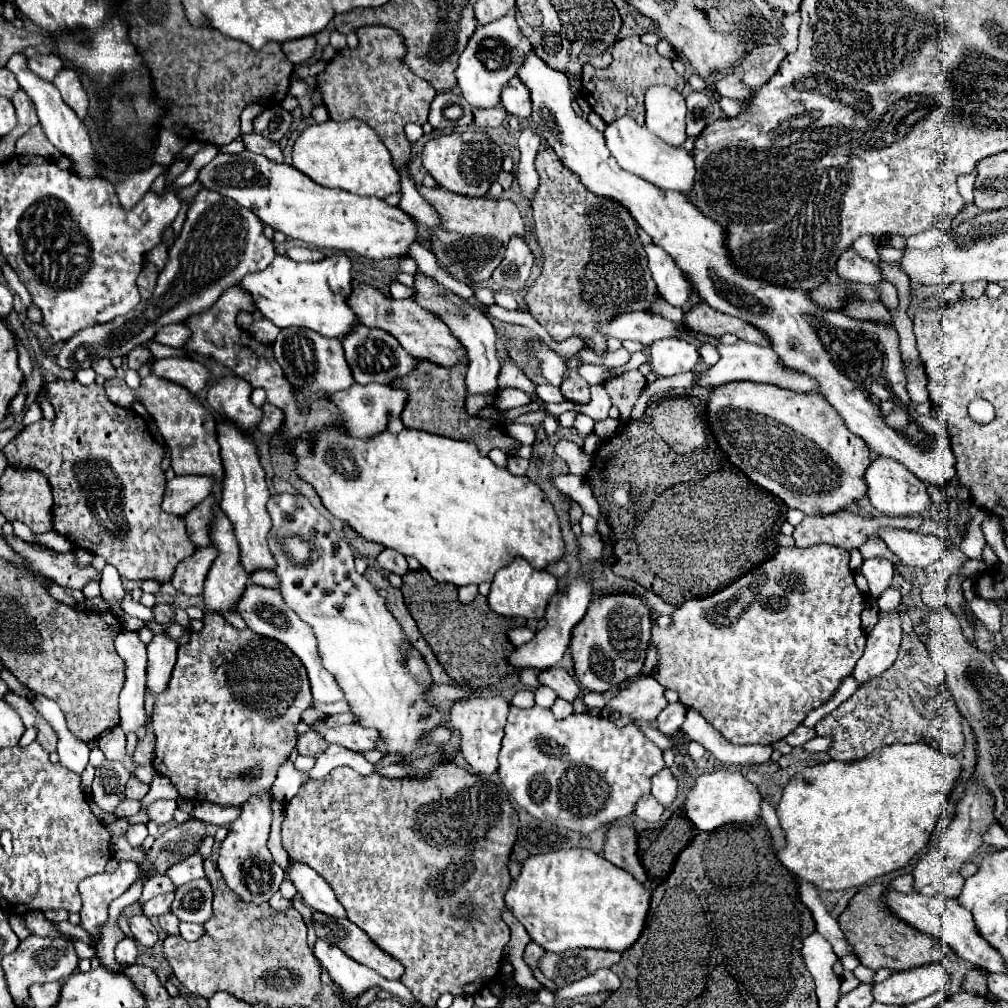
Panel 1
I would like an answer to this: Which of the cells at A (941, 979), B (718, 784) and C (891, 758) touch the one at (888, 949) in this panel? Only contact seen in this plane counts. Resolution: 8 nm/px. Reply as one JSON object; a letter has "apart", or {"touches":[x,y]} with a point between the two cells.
{"A":{"touches":[927,964]},"B":"apart","C":{"touches":[865,884]}}

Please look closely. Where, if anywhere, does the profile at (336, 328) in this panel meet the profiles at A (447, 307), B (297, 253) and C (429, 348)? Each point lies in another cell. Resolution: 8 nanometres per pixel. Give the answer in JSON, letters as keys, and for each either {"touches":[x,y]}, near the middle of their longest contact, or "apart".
{"A":"apart","B":{"touches":[305,261]},"C":{"touches":[350,304]}}

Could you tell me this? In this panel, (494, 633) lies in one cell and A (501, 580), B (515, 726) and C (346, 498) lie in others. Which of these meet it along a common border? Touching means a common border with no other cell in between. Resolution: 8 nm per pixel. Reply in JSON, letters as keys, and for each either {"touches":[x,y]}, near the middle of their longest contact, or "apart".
{"A":{"touches":[493,610]},"B":"apart","C":{"touches":[436,579]}}

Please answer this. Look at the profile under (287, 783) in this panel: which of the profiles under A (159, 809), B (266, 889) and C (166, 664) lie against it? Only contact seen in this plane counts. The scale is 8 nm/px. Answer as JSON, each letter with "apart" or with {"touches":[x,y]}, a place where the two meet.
{"A":"apart","B":{"touches":[272,794]},"C":"apart"}

